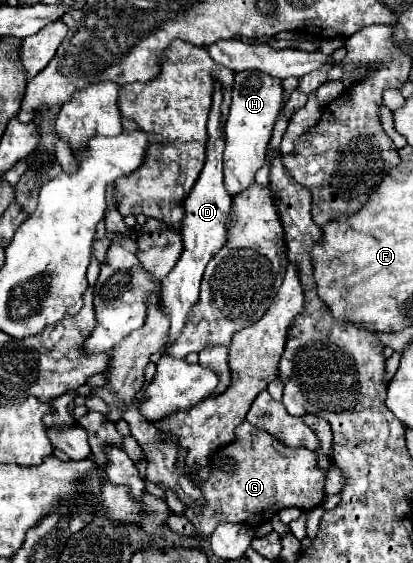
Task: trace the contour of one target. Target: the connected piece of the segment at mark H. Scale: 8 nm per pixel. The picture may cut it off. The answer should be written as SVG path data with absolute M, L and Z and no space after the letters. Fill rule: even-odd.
M238 72L234 74L232 106L224 126L226 150L224 150L224 184L234 196L254 182L256 170L264 164L266 148L272 138L276 118L284 104L284 86L280 78L266 76L266 72Z

